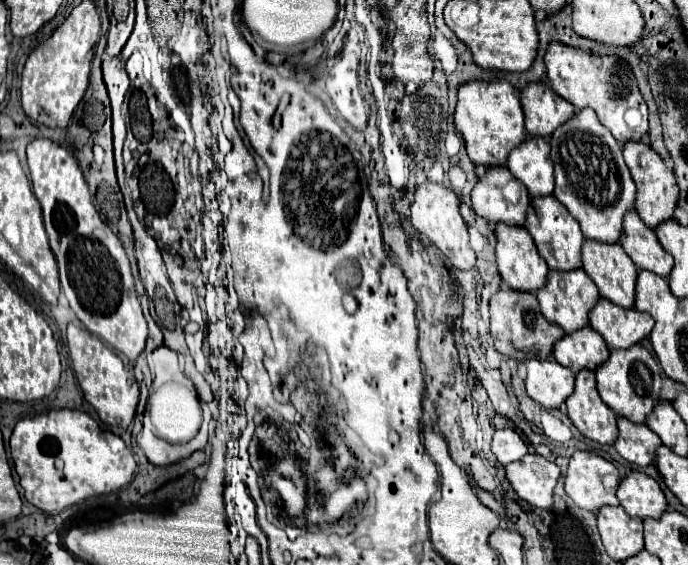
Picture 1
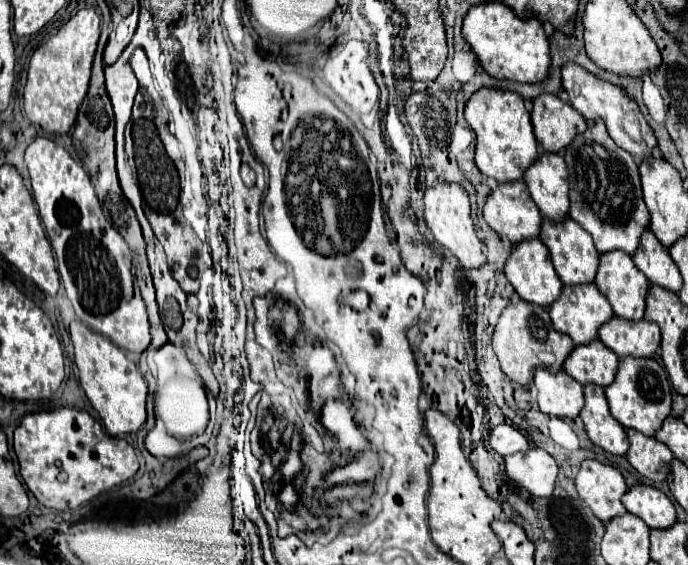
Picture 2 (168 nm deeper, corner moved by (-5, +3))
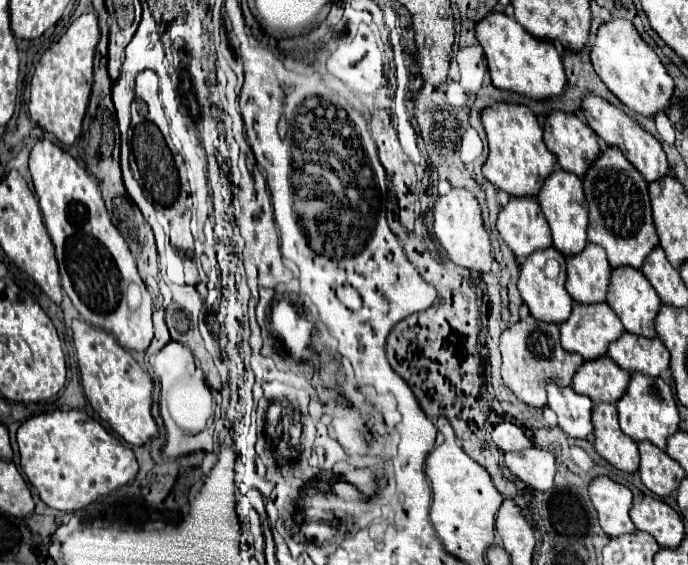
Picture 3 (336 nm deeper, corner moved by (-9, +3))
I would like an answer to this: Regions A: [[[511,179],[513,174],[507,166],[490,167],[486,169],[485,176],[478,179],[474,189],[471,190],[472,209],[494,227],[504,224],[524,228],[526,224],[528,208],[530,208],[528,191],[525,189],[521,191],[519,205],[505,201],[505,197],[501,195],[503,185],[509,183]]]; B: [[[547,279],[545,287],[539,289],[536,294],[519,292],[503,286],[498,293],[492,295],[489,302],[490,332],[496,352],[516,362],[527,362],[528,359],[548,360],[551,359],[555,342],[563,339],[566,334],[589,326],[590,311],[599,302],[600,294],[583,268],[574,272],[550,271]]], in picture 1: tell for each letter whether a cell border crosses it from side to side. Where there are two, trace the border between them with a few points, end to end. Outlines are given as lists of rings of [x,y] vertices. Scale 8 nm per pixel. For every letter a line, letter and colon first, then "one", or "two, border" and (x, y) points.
A: one
B: two, border (536, 294), (540, 312), (551, 323), (556, 324), (566, 333)

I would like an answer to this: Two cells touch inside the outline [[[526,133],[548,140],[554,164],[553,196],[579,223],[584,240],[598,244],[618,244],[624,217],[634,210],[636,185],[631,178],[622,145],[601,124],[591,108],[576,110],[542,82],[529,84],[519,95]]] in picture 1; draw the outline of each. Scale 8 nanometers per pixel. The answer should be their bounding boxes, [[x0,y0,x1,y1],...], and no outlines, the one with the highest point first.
[[519,82,576,140],[548,108,636,244]]

